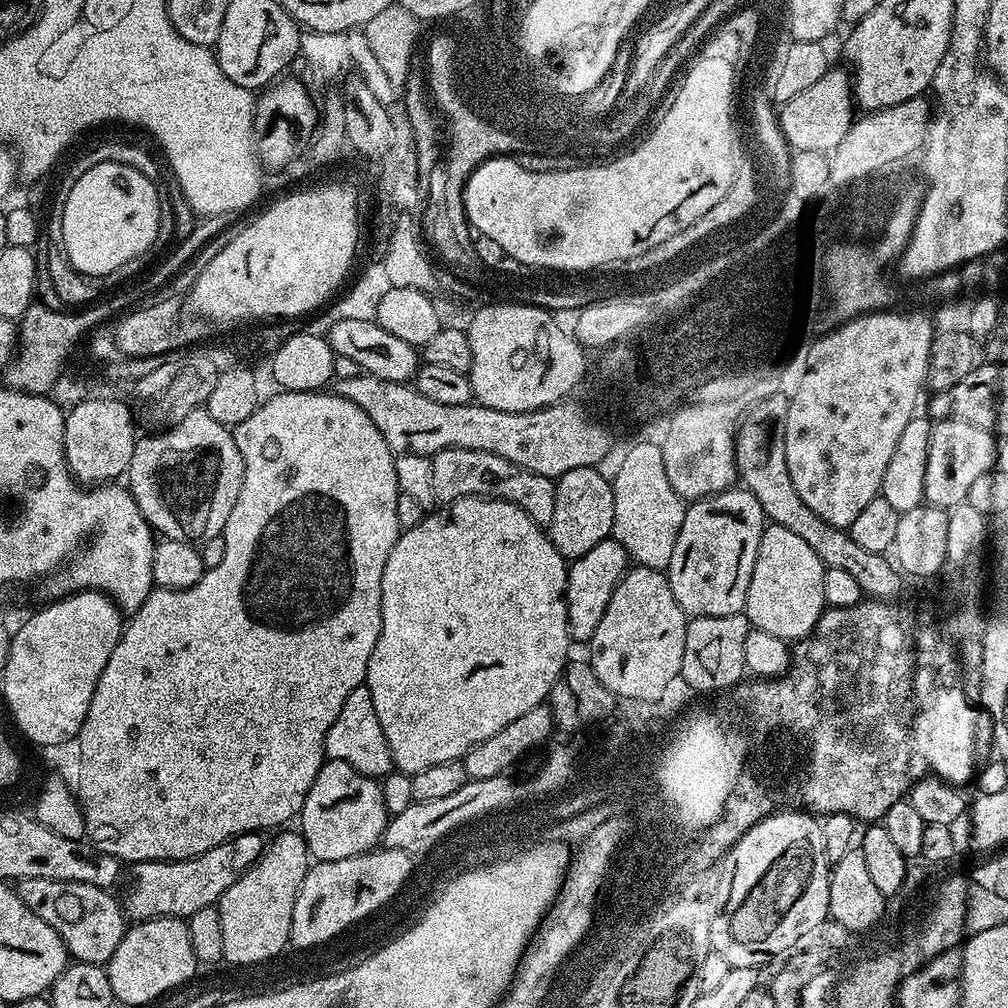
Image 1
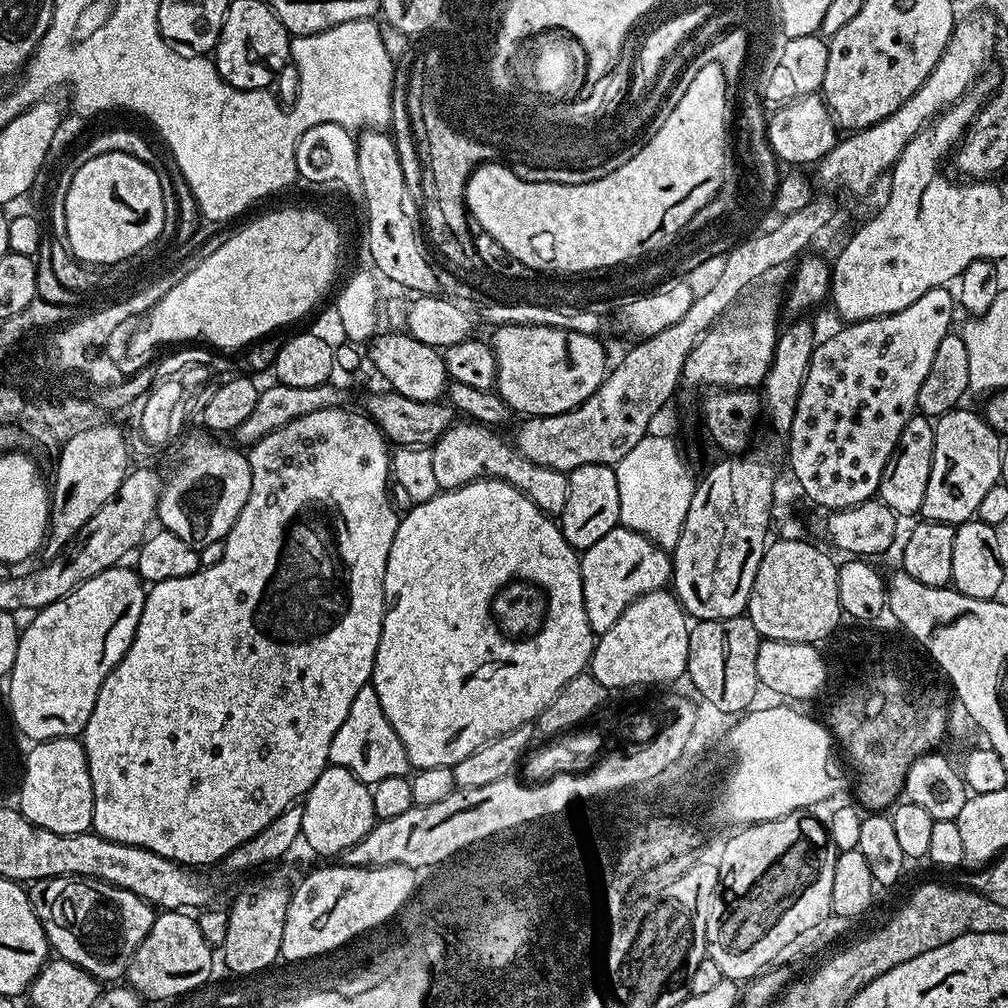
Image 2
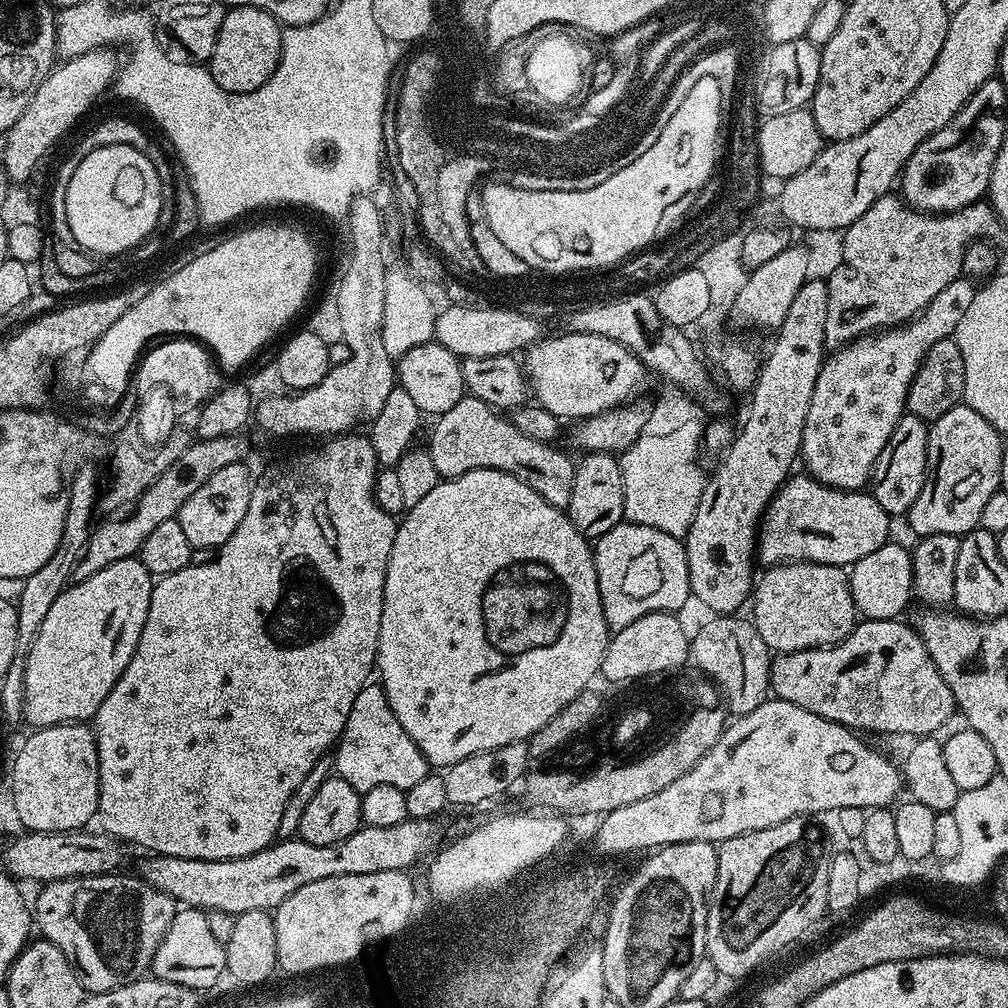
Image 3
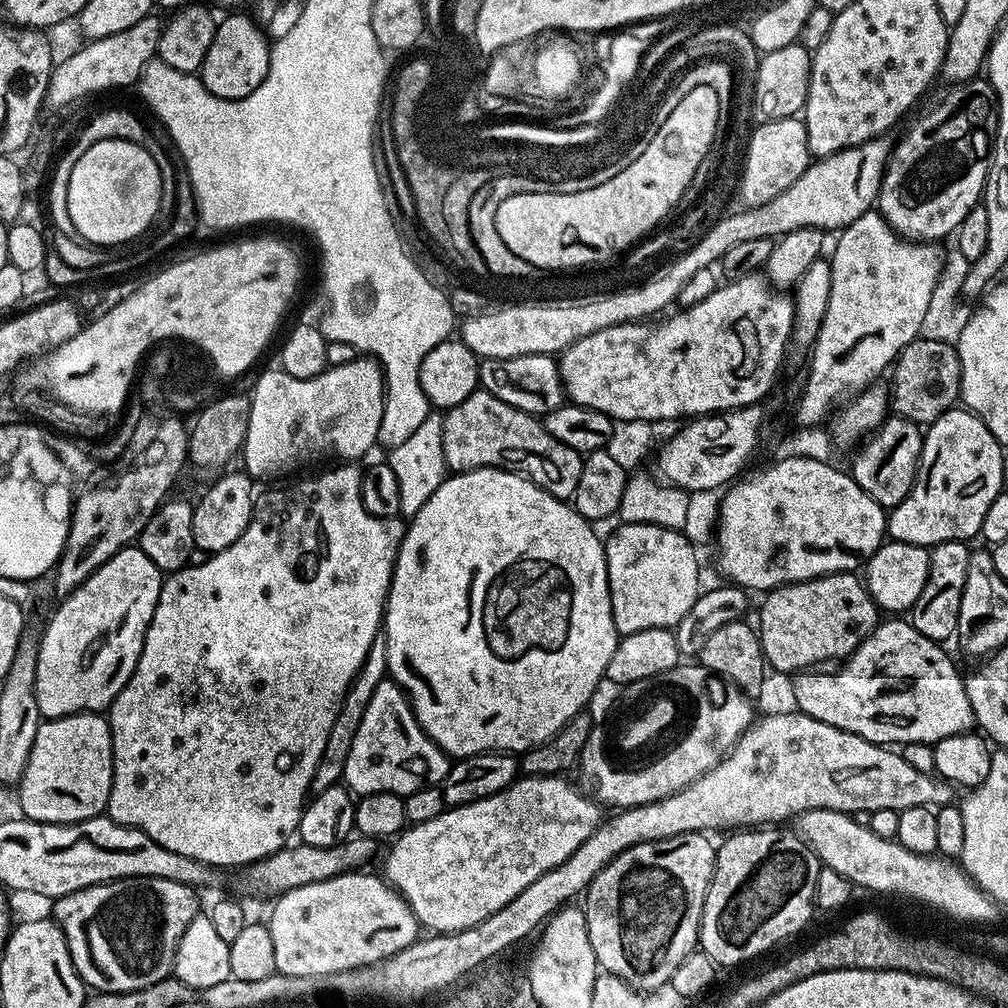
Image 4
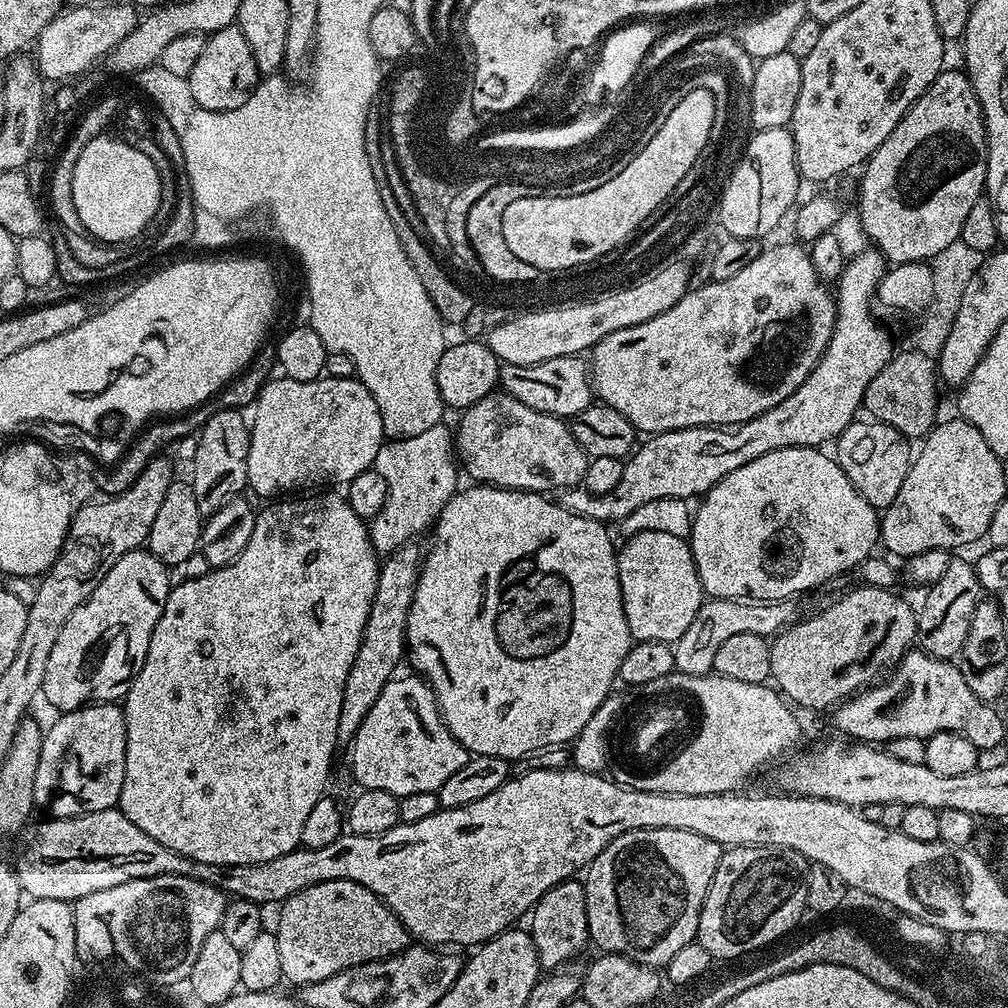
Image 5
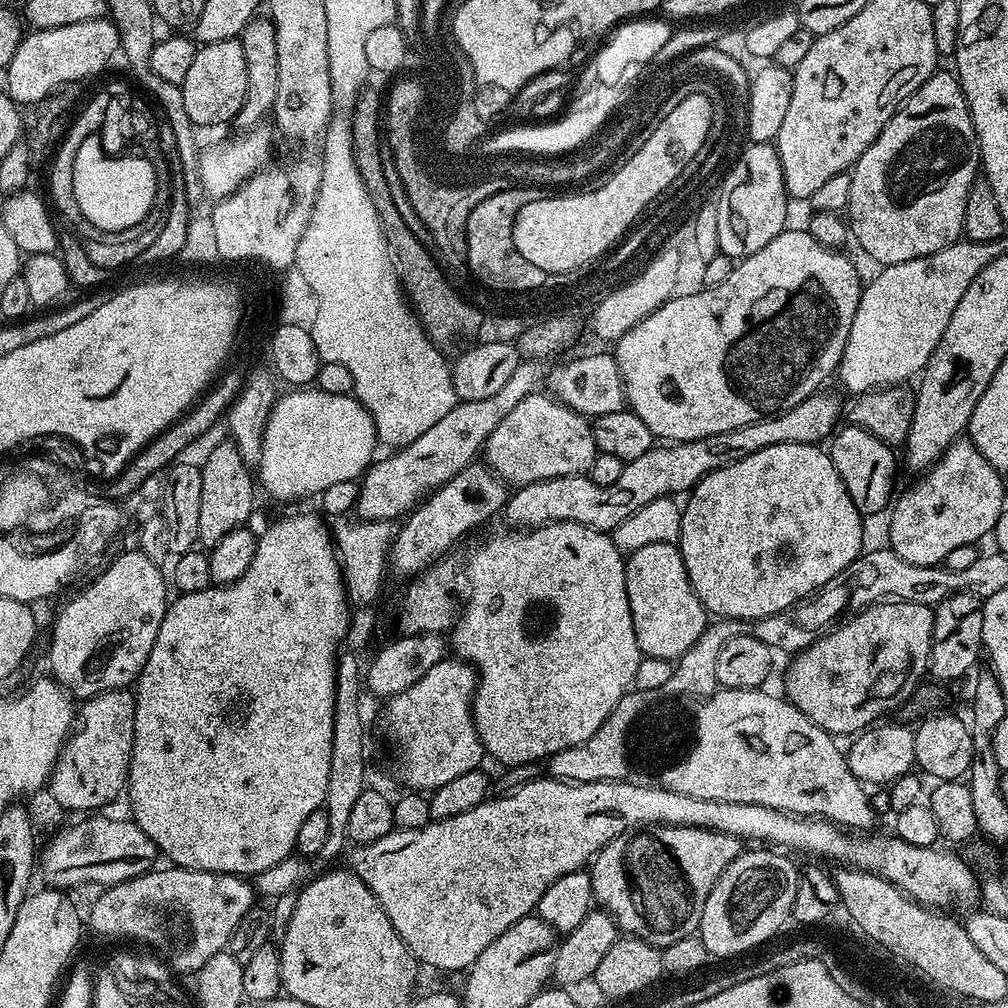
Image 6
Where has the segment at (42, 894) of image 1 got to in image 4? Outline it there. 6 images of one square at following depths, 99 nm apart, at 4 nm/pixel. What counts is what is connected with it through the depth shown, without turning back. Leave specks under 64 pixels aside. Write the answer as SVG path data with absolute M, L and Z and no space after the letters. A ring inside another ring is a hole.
M138 876L131 880L111 880L105 884L95 884L89 888L78 890L74 894L66 894L59 897L55 901L56 904L52 908L51 915L57 924L60 925L62 934L66 938L66 946L70 950L70 958L74 962L74 970L79 974L81 980L89 989L95 990L97 993L106 992L133 992L134 990L142 990L146 986L154 986L158 982L169 979L173 975L176 967L176 954L180 951L180 943L186 934L186 930L194 922L194 918L201 915L200 900L197 889L186 886L182 882L170 882L166 878L150 878L149 876Z

